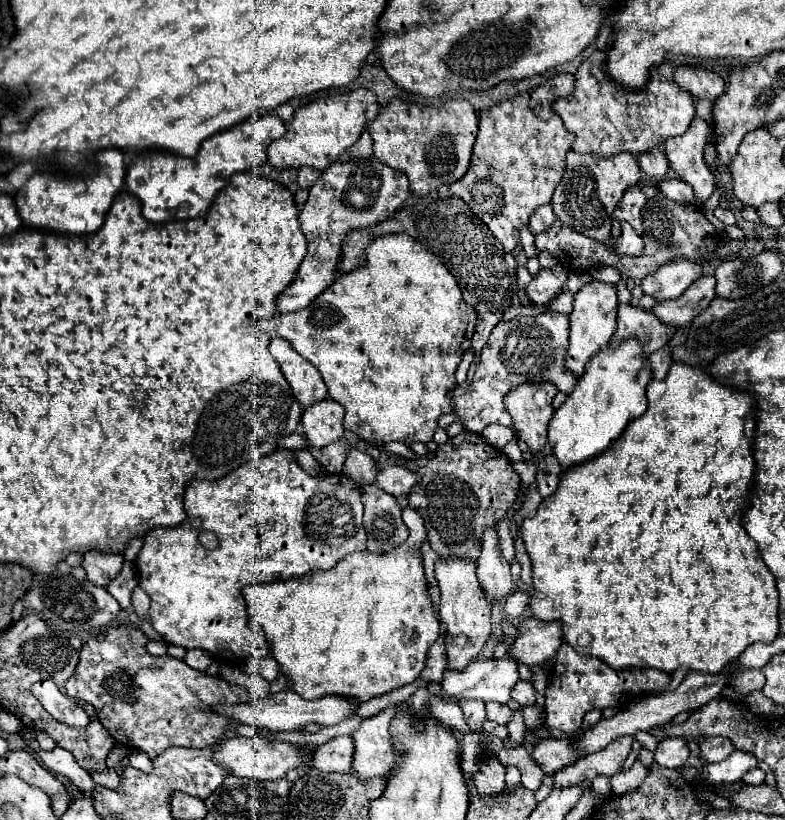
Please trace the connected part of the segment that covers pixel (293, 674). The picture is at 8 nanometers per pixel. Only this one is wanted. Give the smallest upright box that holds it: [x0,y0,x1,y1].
[242,509,441,701]

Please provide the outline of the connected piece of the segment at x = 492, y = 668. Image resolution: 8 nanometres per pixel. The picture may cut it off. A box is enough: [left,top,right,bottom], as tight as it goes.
[442,655,520,703]

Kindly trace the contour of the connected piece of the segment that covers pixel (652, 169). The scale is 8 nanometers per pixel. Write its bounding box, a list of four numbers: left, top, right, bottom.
[638,149,668,179]

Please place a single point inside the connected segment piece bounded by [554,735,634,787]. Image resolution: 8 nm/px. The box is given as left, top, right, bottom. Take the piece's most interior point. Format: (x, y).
(609, 761)

